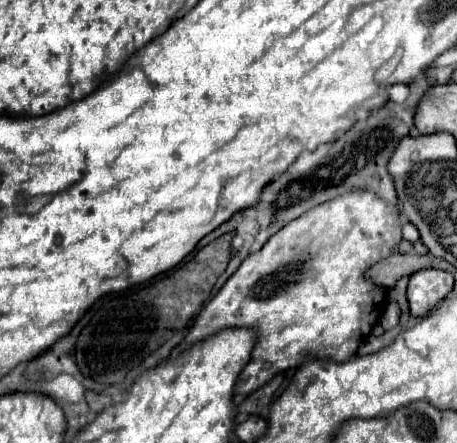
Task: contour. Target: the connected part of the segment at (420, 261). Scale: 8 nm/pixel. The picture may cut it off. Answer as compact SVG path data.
M394 254L394 256L388 256L386 260L374 264L374 268L370 268L368 276L384 286L384 288L392 288L402 276L410 276L418 270L424 270L424 268L440 268L440 258L434 258L432 254L424 254L424 256L418 256L418 254Z

